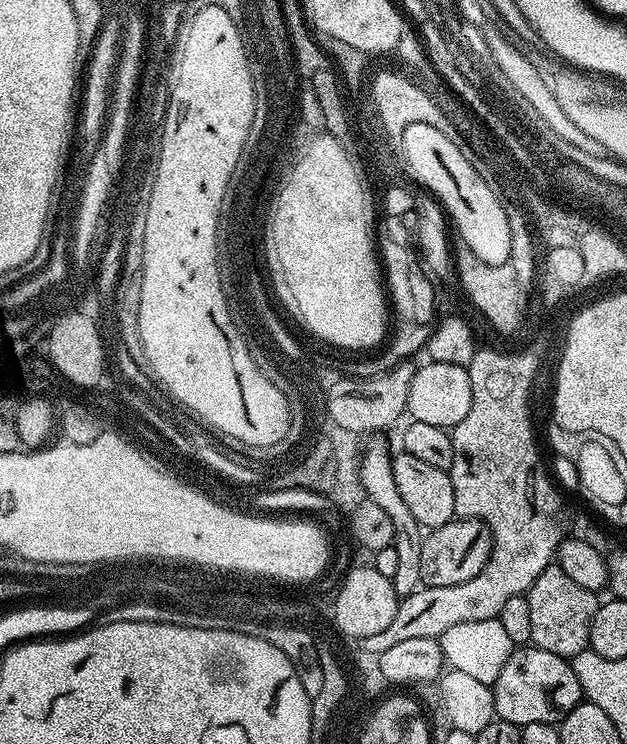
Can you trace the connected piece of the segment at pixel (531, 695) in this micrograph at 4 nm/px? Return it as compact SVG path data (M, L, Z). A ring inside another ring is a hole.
M535 646L517 647L491 689L496 716L521 726L534 722L556 724L567 712L574 710L574 706L582 703L580 684L572 672L571 663L563 656Z

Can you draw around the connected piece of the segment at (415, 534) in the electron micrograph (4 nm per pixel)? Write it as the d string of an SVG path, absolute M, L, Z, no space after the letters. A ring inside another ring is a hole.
M372 444L369 448L367 445L359 457L360 482L367 499L373 504L382 506L382 510L386 510L386 514L389 515L390 522L394 522L396 533L392 539L392 548L398 550L398 566L390 579L397 597L404 598L404 596L411 597L422 584L422 546L425 533L414 518L414 514L410 514L406 502L402 502L402 494L398 494L398 485L394 484L392 457L393 453L386 452L380 444Z

